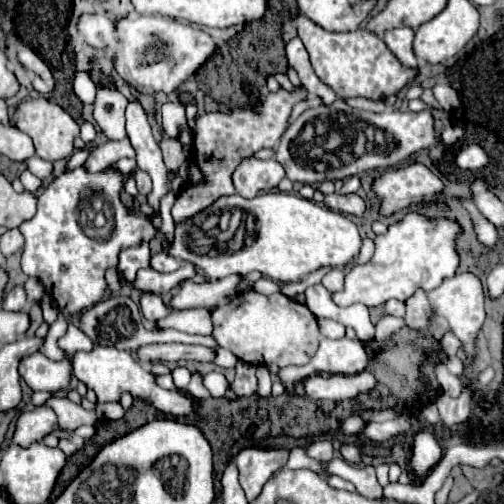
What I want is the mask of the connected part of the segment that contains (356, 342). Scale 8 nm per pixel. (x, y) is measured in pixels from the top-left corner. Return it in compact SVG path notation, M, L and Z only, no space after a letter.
M358 337L342 339L322 339L316 355L310 363L294 369L280 369L278 377L290 387L292 383L318 375L318 373L340 373L356 375L362 373L368 365L369 357L364 348L364 341Z

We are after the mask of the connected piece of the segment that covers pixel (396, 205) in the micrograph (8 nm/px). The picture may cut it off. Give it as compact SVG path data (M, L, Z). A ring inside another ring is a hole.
M412 163L404 169L388 171L374 183L374 191L382 199L382 213L392 215L394 211L406 209L412 203L438 197L442 193L442 181L424 165Z

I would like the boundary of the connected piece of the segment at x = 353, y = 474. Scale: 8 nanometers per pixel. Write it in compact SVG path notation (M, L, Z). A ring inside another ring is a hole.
M332 459L328 463L328 475L338 475L342 479L348 479L356 485L356 491L368 499L380 499L382 487L376 481L374 467L362 467L362 465L350 465L344 459Z

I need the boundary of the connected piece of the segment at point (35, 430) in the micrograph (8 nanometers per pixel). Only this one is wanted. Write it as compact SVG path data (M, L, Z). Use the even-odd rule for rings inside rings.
M34 407L32 411L22 411L16 419L16 429L12 435L12 443L20 447L30 447L32 443L42 441L56 427L56 413L48 407Z

